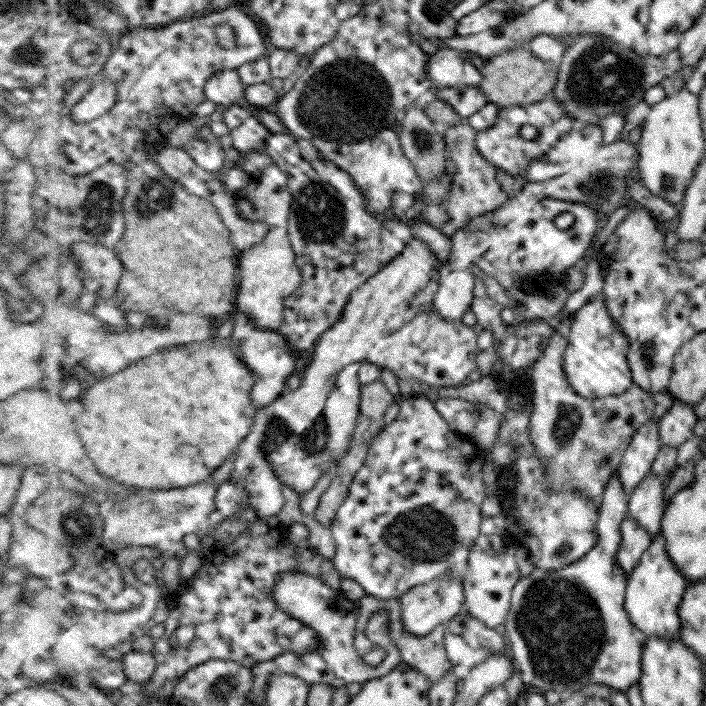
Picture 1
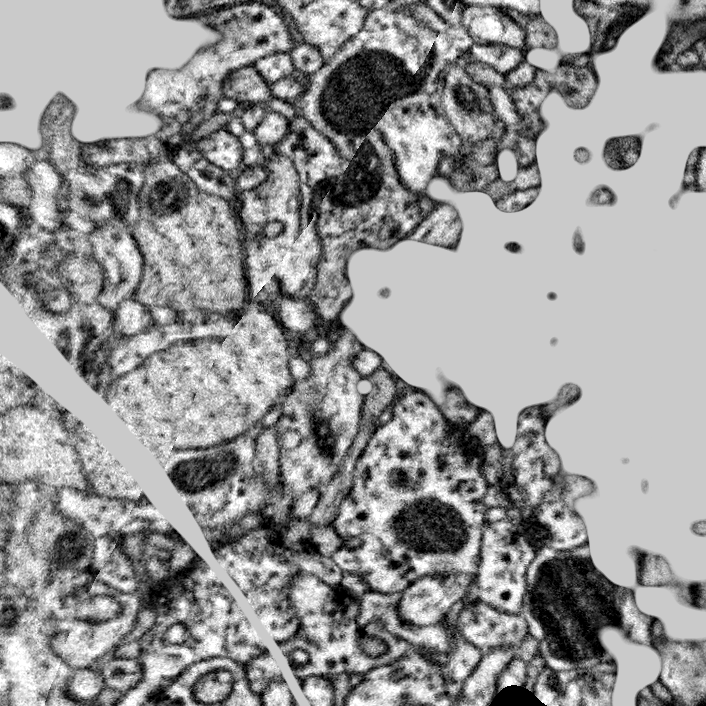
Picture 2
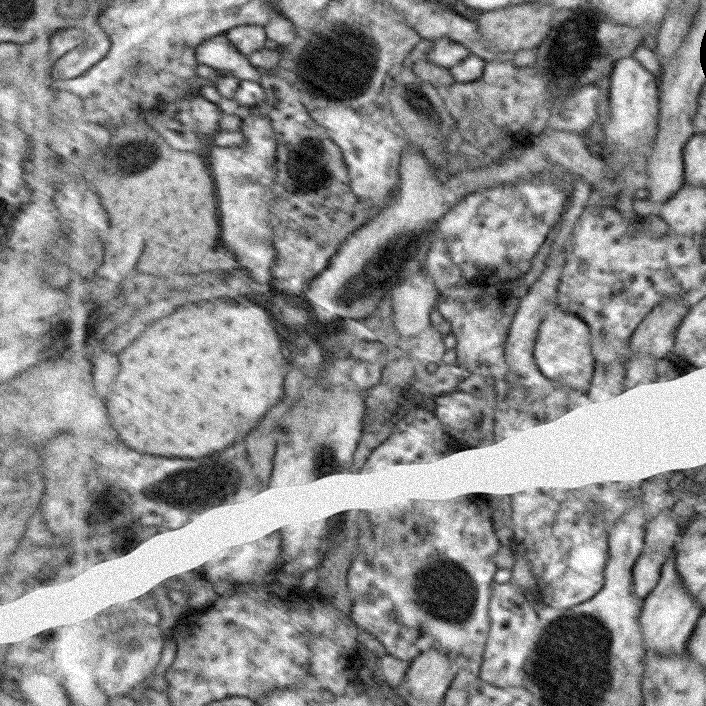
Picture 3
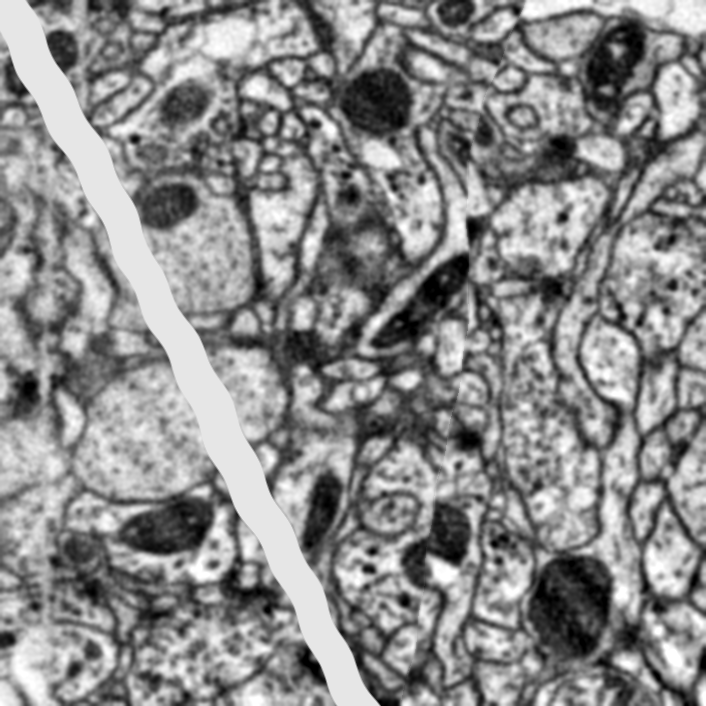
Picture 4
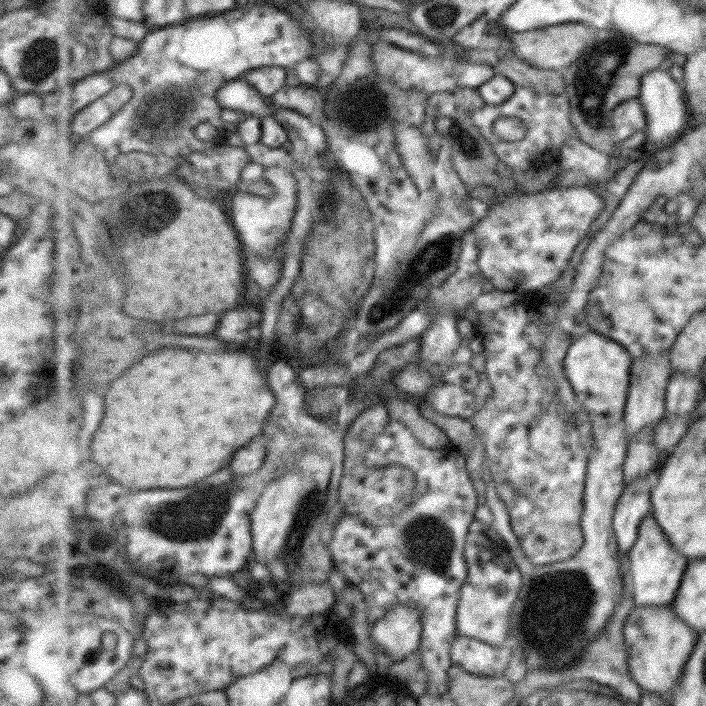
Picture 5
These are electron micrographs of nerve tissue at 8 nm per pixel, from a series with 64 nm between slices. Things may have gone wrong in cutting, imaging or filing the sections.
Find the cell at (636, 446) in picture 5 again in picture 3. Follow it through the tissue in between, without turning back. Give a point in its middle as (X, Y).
(662, 531)

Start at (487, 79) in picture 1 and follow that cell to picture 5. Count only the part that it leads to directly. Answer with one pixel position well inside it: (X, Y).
(551, 49)

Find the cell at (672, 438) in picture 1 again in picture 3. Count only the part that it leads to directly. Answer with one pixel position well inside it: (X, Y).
(642, 375)

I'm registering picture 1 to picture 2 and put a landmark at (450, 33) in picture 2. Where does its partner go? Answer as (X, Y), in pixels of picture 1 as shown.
(408, 77)

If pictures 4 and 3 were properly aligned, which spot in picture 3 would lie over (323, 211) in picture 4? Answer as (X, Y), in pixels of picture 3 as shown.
(282, 168)

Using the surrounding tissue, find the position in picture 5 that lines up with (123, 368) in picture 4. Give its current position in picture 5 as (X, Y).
(140, 355)

